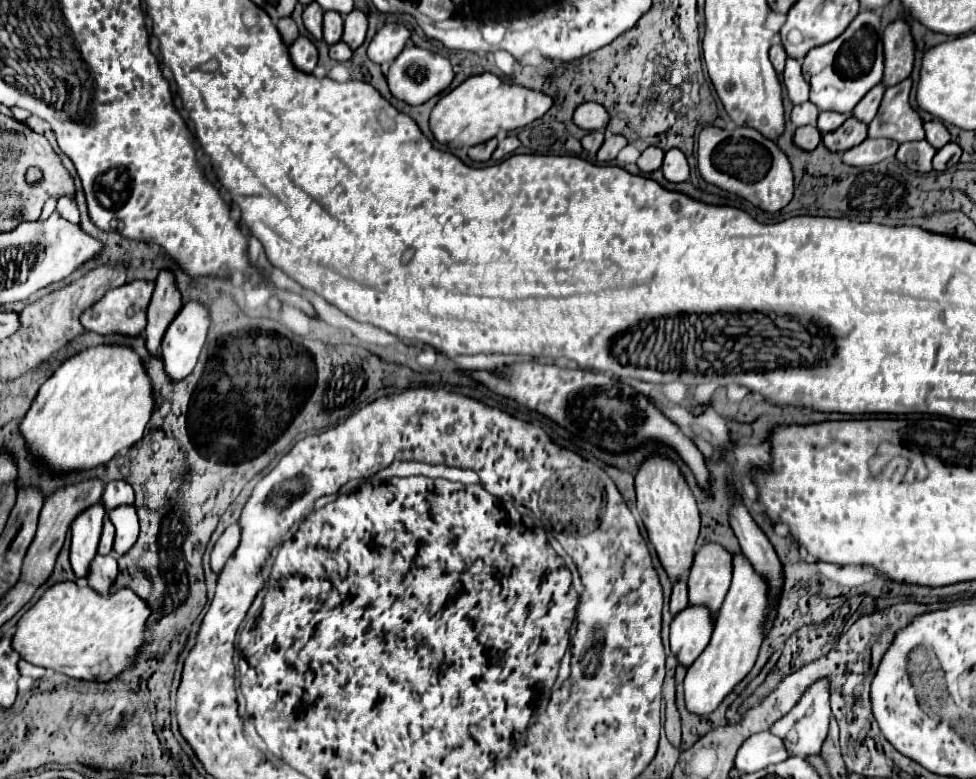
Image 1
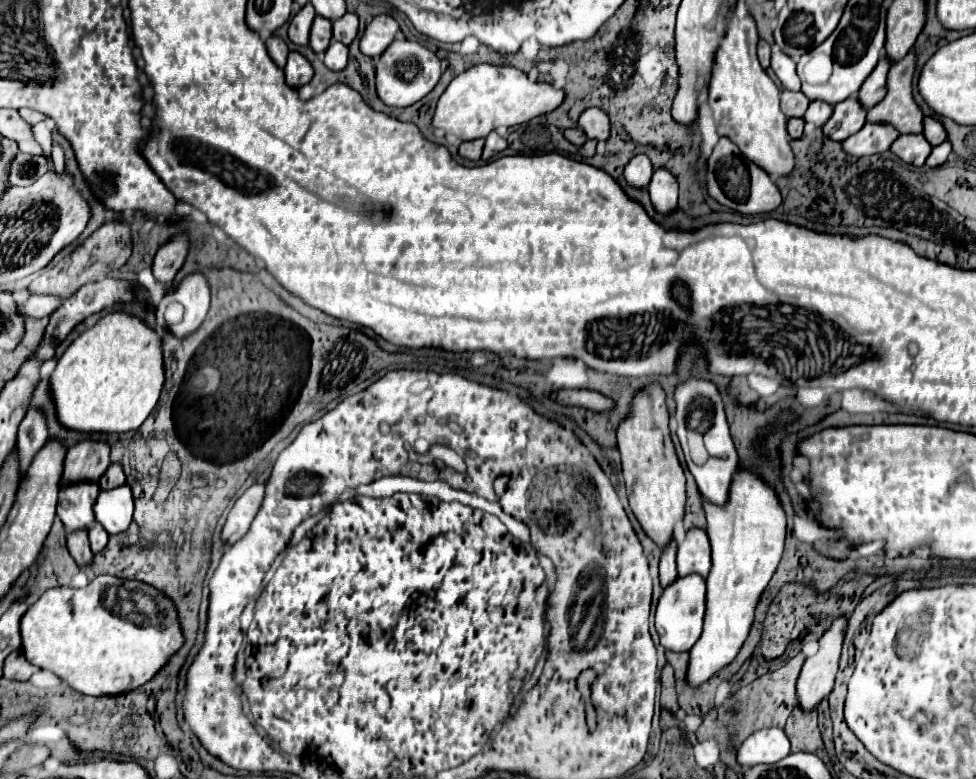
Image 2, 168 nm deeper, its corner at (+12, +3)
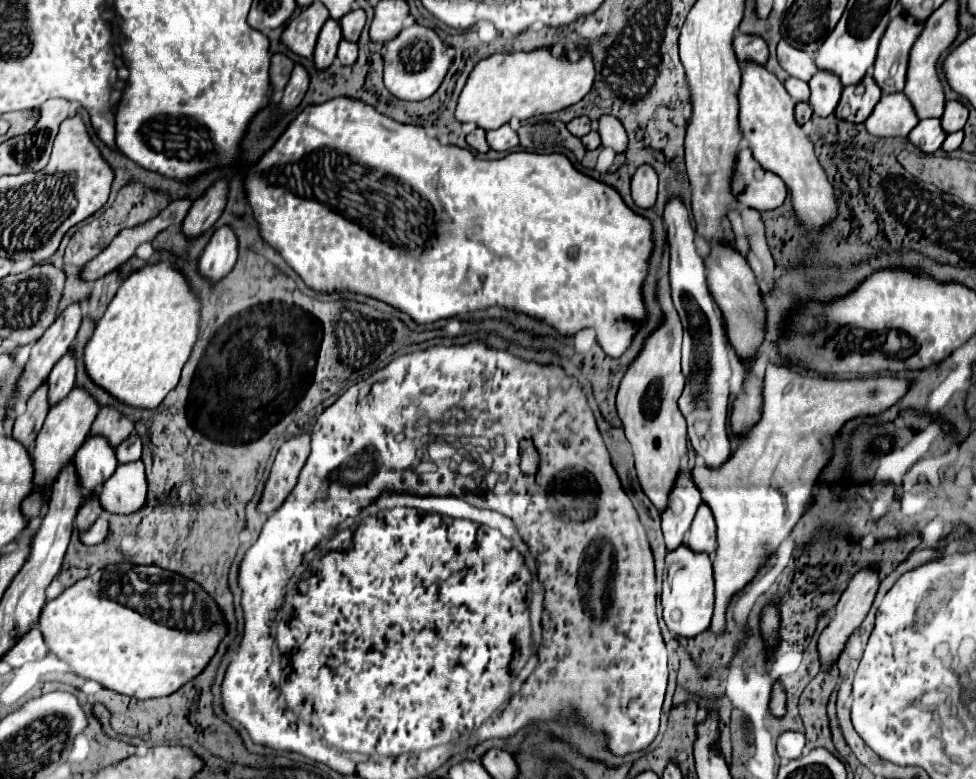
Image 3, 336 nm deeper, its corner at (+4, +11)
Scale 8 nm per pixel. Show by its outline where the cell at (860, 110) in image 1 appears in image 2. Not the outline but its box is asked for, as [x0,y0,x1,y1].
[858,56,892,108]

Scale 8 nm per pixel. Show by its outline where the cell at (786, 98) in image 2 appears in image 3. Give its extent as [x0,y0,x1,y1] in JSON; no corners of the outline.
[784,78,810,102]

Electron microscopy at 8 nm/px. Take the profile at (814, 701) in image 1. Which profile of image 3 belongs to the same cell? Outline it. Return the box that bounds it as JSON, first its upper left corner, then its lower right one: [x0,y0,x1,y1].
[818,570,878,670]

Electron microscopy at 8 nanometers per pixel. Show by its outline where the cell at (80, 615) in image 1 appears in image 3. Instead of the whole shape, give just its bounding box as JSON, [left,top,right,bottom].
[40,562,226,700]

